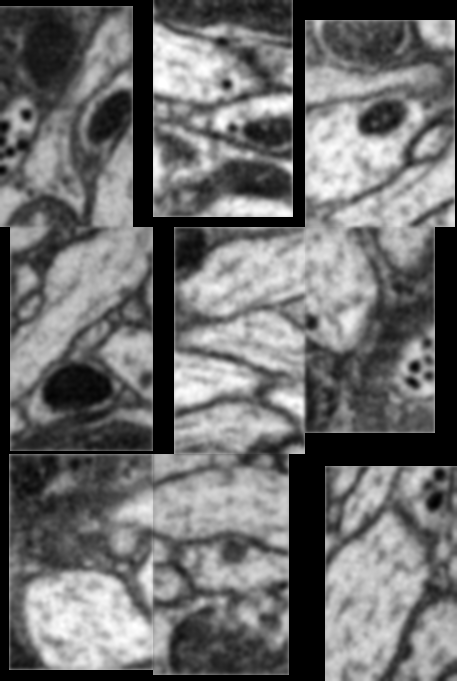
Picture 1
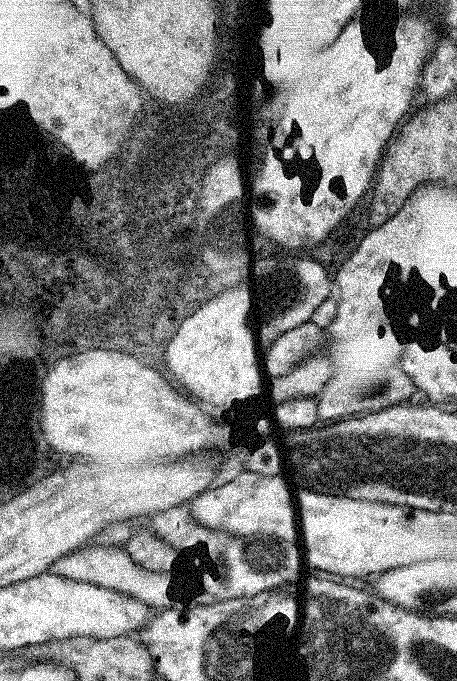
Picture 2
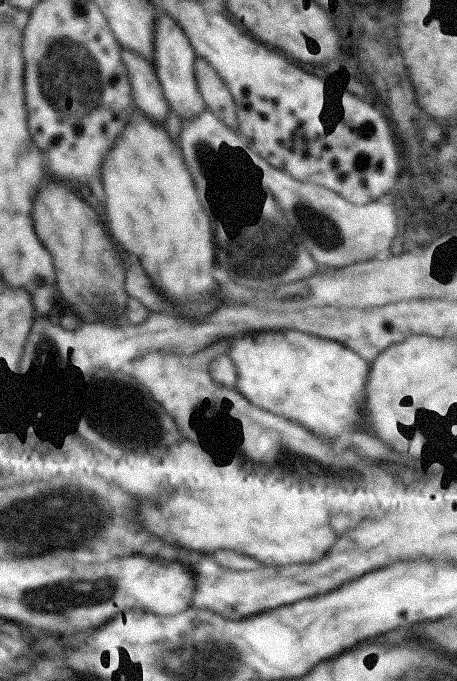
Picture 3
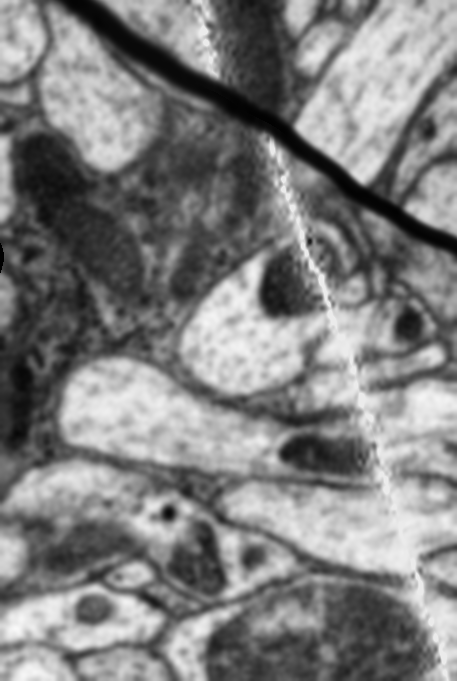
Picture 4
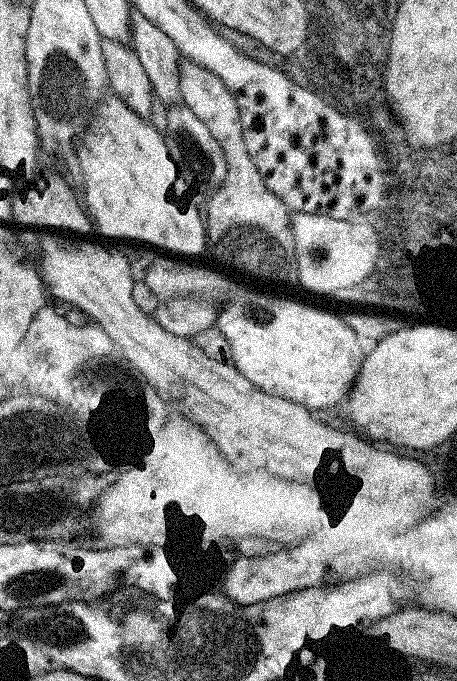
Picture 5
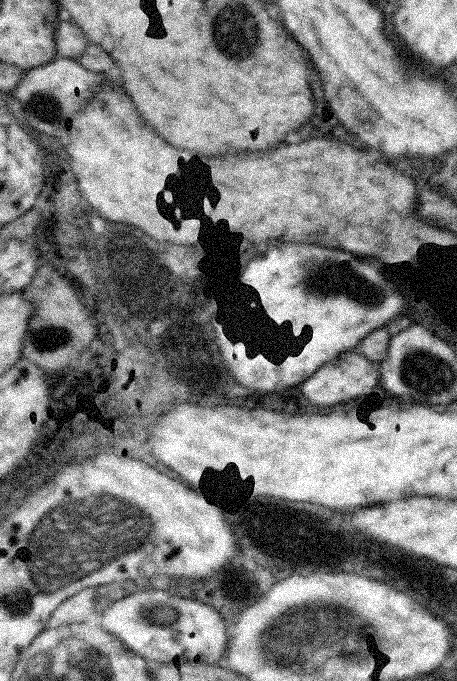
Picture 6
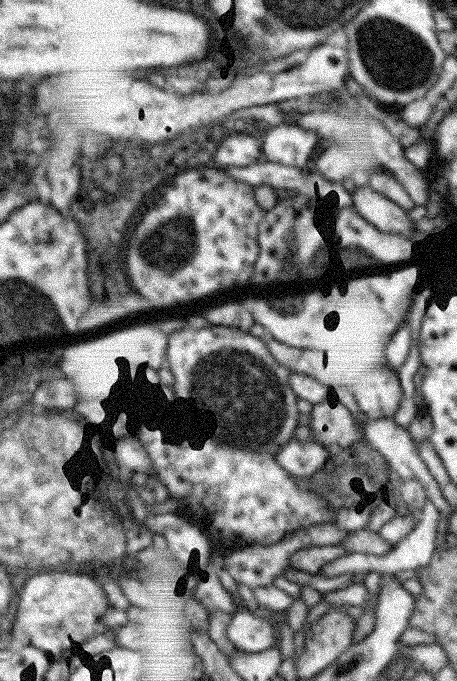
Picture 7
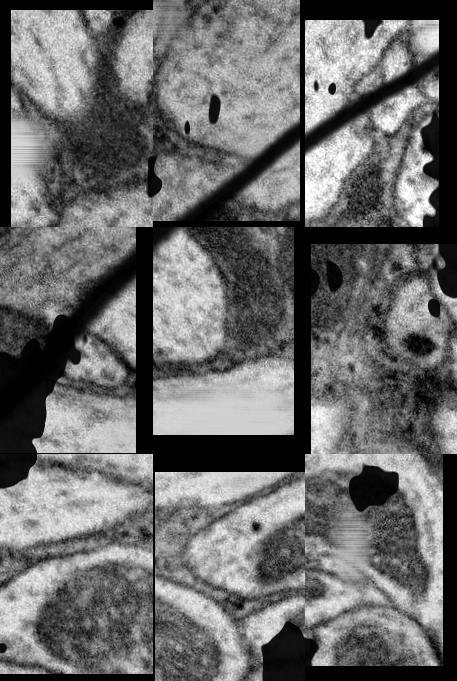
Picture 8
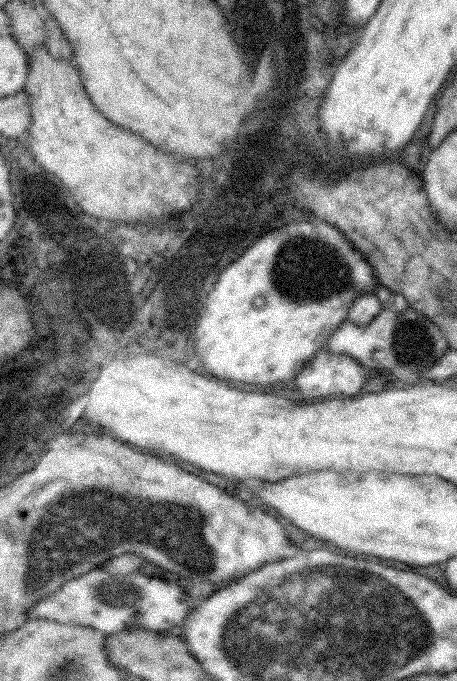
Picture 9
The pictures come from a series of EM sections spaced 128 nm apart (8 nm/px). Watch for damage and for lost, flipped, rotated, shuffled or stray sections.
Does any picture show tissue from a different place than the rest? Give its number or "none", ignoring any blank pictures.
7

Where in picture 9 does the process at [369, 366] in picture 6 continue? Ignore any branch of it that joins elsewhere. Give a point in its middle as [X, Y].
[330, 375]

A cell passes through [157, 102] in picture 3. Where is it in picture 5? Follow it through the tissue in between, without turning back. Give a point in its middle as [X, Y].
[127, 78]

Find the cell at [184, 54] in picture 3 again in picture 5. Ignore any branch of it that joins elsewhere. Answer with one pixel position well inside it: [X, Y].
[159, 57]

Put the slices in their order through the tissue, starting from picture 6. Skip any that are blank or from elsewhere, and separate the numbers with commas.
6, 8, 9, 4, 2, 1, 5, 3

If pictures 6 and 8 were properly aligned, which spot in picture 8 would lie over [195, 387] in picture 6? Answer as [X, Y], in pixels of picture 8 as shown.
[242, 359]

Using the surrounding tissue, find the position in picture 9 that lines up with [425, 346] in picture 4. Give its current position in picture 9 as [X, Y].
[424, 357]

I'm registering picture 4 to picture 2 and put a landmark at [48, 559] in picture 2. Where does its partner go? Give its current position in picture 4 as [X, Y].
[39, 563]

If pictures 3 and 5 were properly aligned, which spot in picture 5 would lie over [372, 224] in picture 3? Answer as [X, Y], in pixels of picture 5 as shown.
[368, 244]

